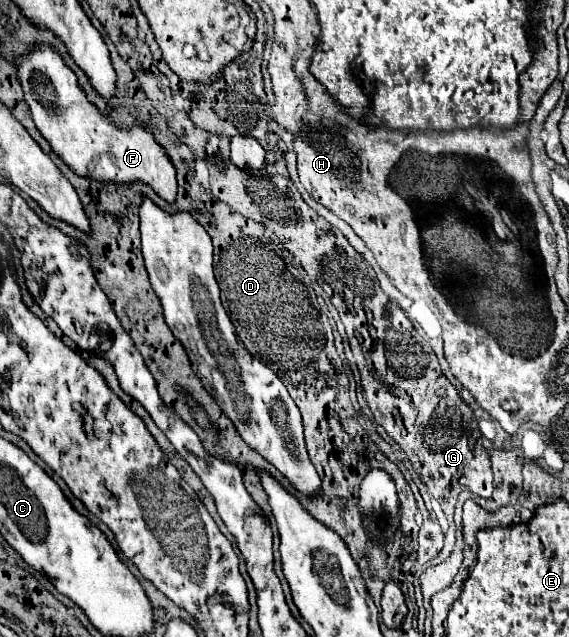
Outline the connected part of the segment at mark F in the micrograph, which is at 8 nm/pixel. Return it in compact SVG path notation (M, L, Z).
M40 47L22 59L16 59L16 71L24 89L24 99L30 107L36 129L50 143L52 151L76 173L90 177L102 185L132 185L146 183L164 201L176 199L176 169L168 155L154 141L144 125L136 123L132 129L120 129L106 115L102 115L78 87L76 75L64 65L62 57L50 49Z

